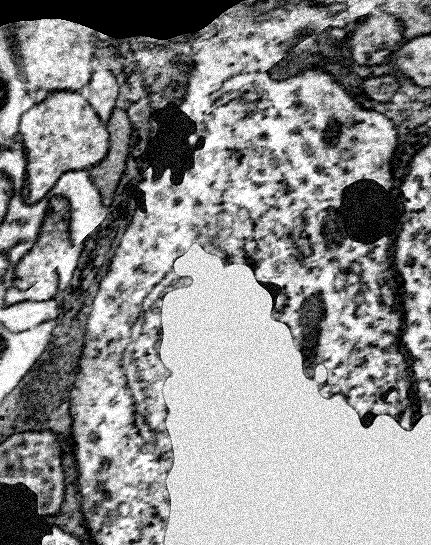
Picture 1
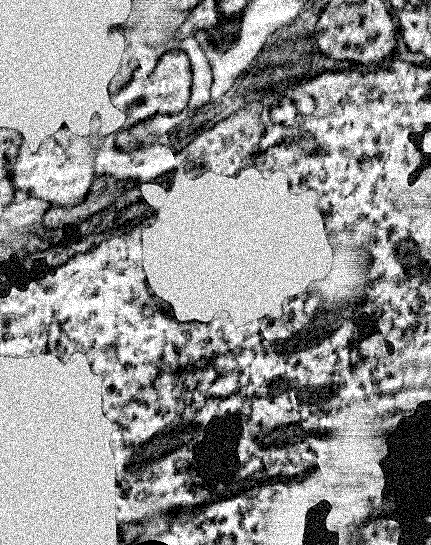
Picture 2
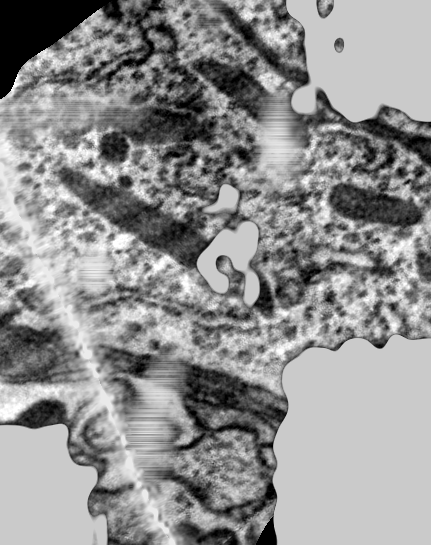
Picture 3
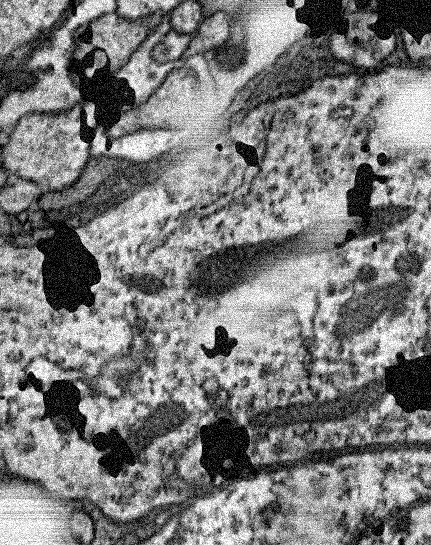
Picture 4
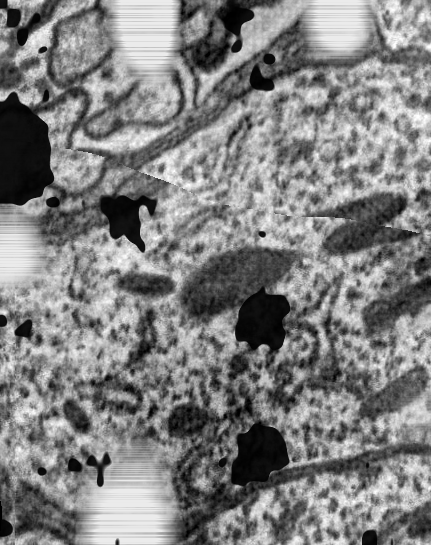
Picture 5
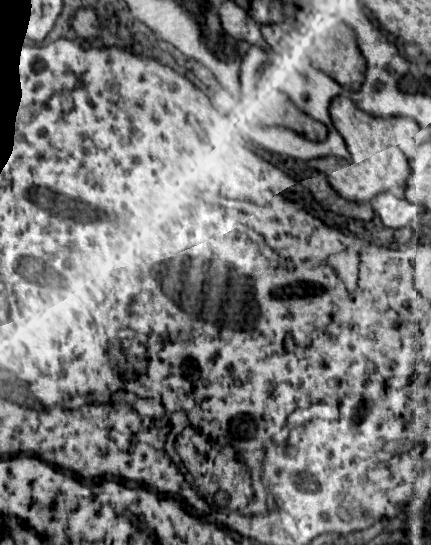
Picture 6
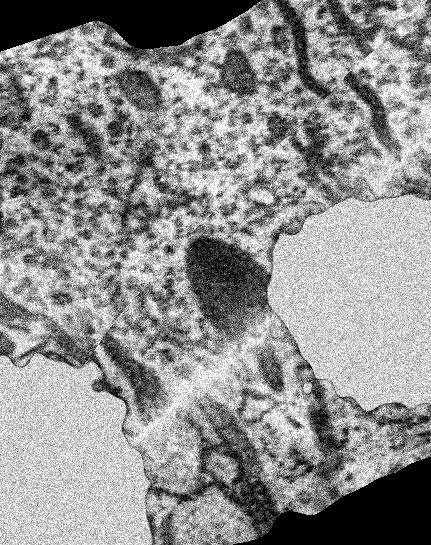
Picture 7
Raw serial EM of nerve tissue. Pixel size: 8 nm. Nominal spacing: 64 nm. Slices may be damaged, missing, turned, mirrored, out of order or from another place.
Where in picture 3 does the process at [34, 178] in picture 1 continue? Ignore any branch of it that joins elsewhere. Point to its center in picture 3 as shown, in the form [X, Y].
[225, 467]

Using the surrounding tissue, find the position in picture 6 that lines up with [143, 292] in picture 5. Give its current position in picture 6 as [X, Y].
[287, 300]

